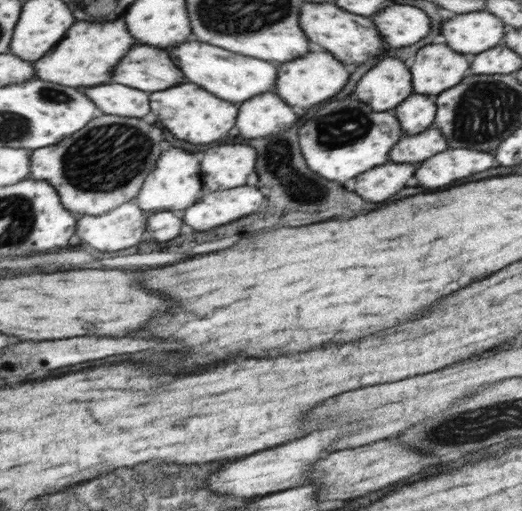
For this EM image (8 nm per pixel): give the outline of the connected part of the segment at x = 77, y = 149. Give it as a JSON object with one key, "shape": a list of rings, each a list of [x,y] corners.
{"shape":[[[103,115],[61,145],[33,150],[32,177],[52,182],[69,210],[81,215],[103,215],[137,197],[145,177],[153,171],[155,161],[165,149],[161,143],[165,143],[165,137],[153,124]]]}

